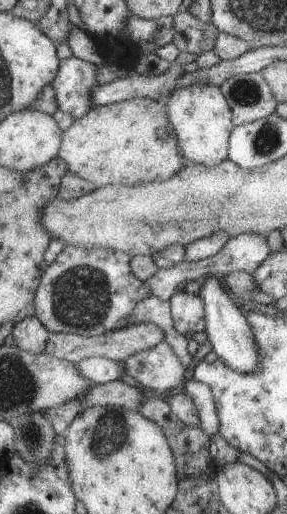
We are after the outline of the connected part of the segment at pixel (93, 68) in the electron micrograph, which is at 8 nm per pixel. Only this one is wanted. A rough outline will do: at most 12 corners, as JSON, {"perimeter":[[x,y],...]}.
{"perimeter":[[75,57],[60,60],[53,88],[73,120],[91,108],[97,66]]}

